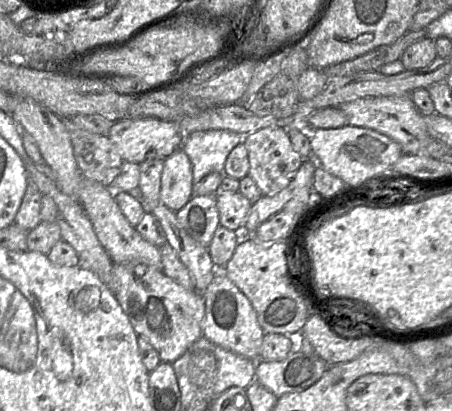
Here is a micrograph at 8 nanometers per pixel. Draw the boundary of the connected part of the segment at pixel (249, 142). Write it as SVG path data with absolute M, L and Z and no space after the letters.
M281 127L262 128L243 137L248 153L249 172L263 196L274 196L291 182L303 163L303 158L293 149L288 129Z

